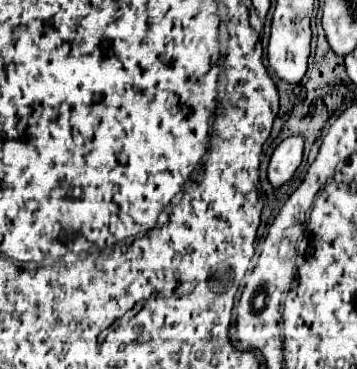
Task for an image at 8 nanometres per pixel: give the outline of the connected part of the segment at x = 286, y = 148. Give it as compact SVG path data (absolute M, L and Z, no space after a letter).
M291 135L279 143L269 161L269 183L277 189L285 185L297 171L303 157L303 135Z

